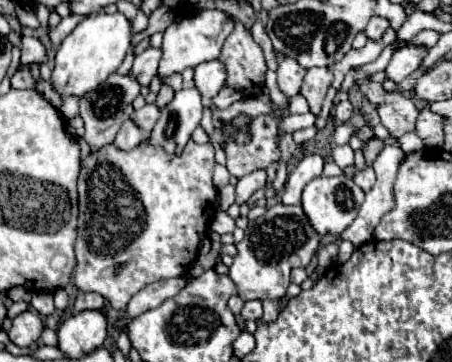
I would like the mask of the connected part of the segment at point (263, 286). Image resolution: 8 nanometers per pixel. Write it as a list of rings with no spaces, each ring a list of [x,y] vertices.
[[[274,204],[264,216],[248,222],[246,236],[238,246],[238,256],[230,266],[230,278],[238,286],[242,300],[280,300],[290,284],[290,270],[296,266],[306,268],[320,248],[320,236],[312,228],[300,204],[286,206]]]

